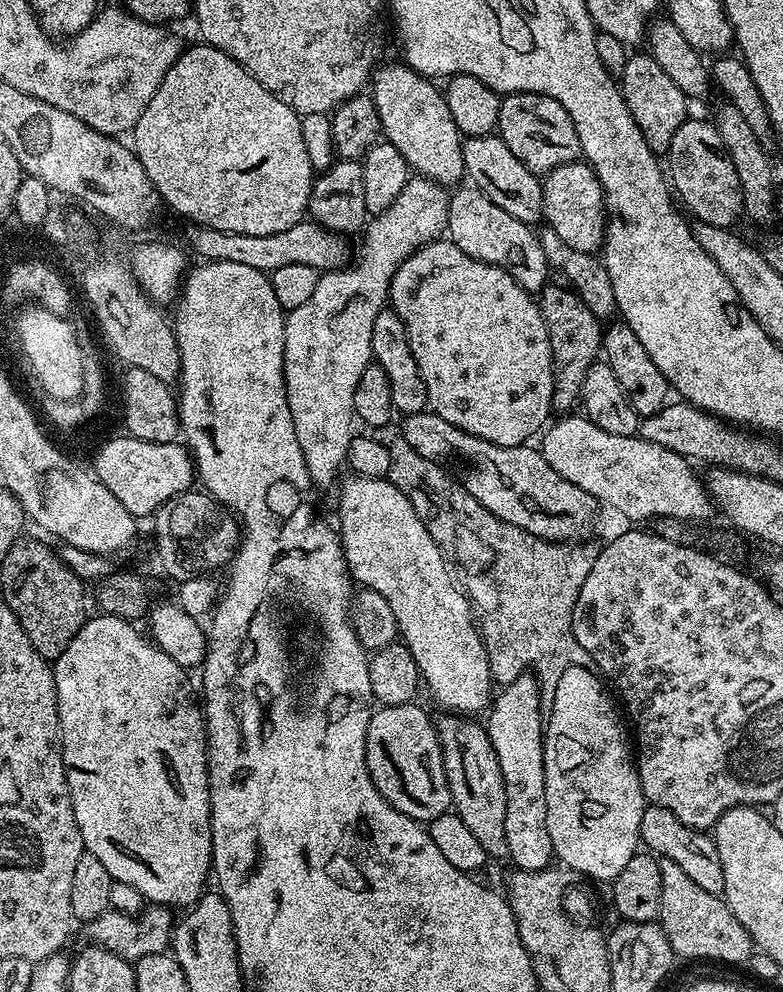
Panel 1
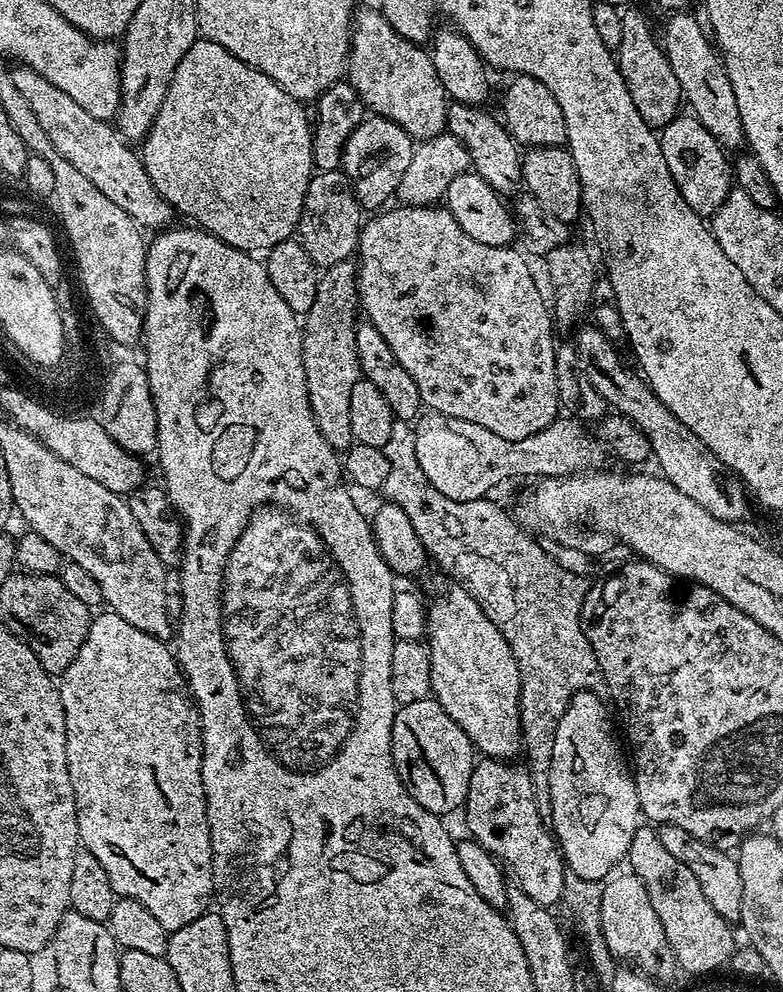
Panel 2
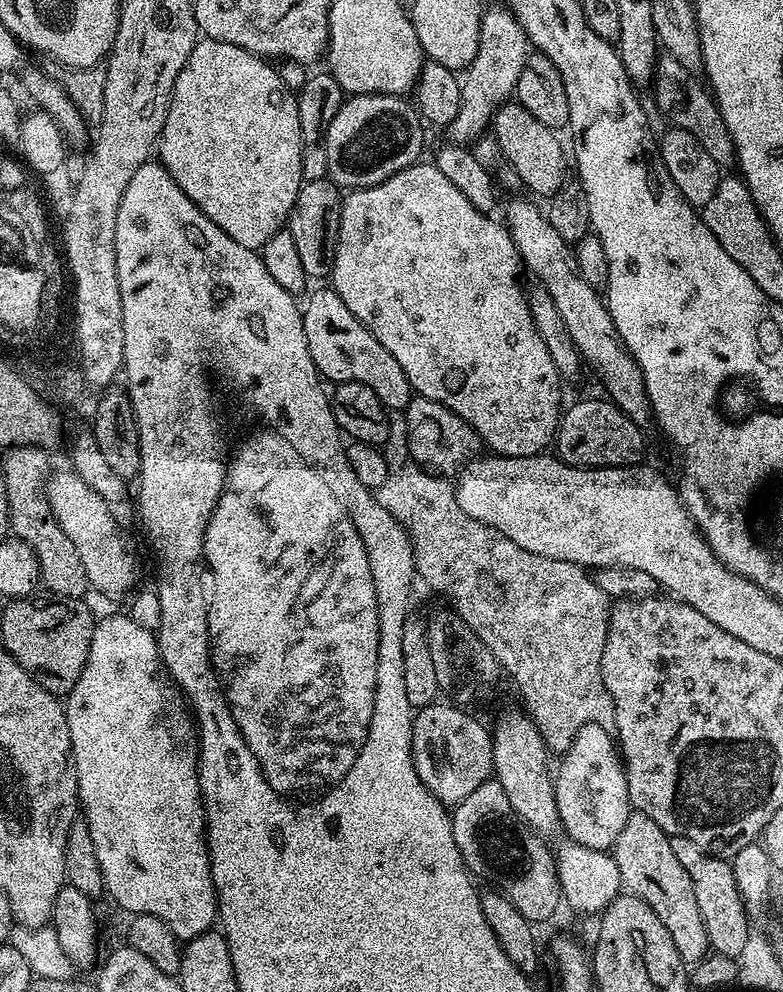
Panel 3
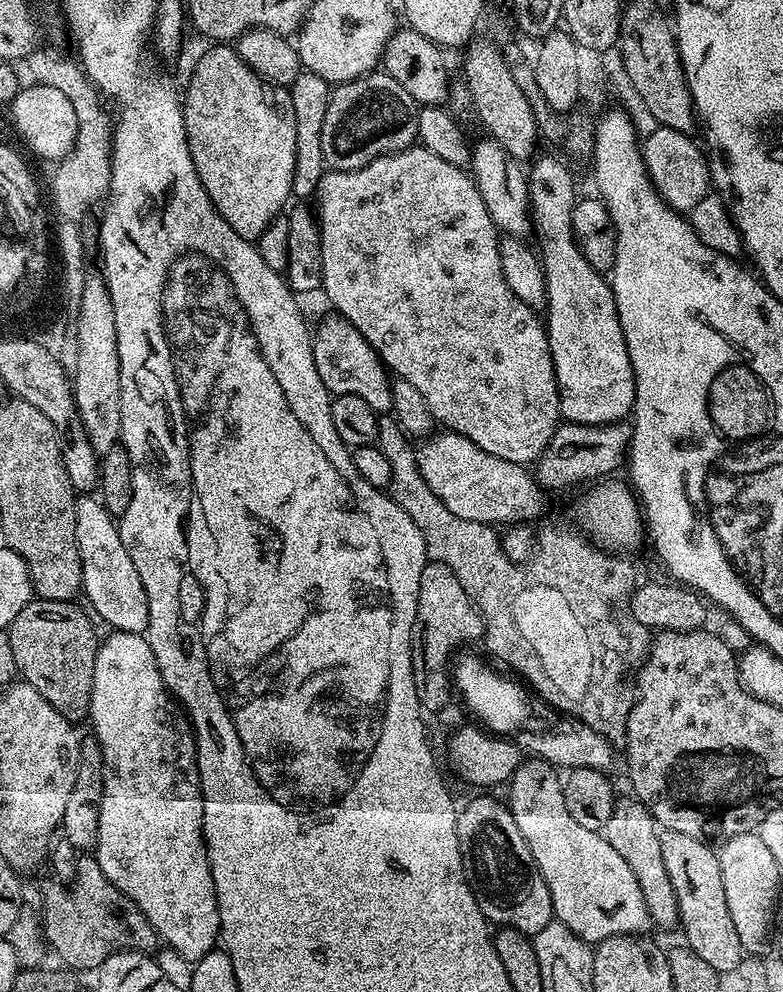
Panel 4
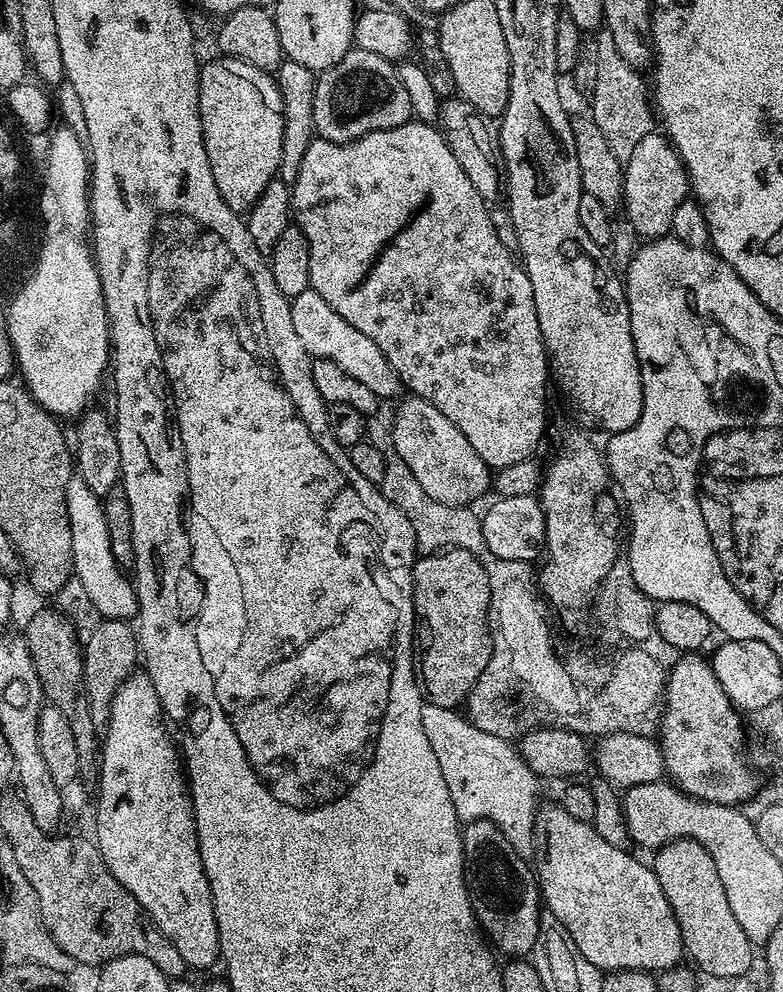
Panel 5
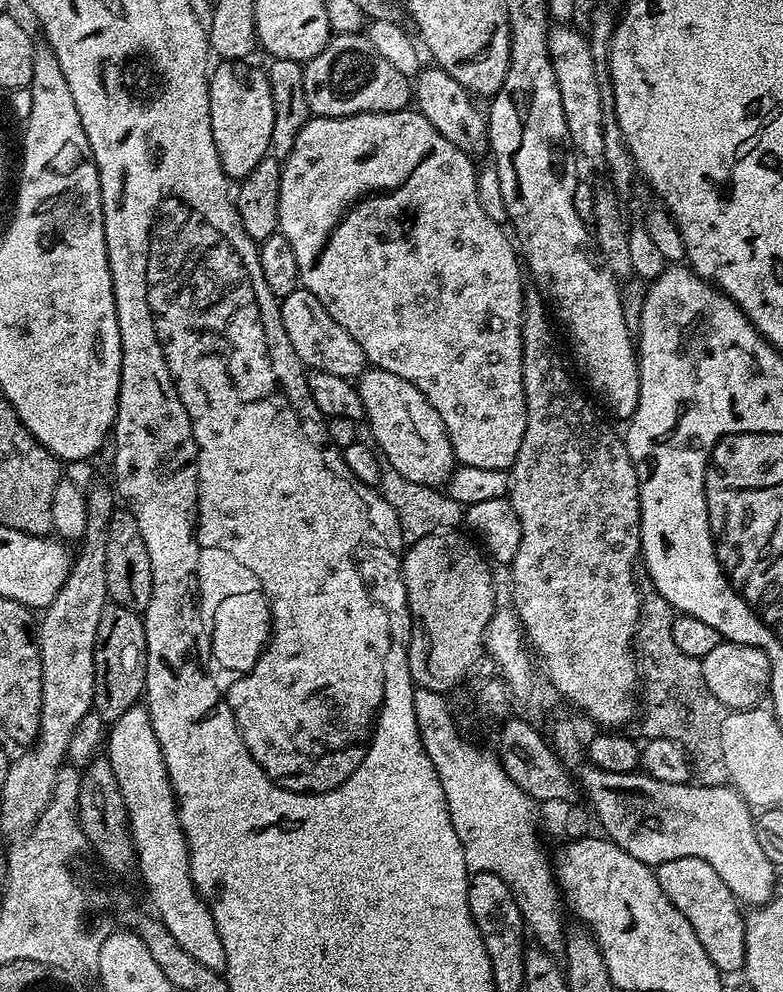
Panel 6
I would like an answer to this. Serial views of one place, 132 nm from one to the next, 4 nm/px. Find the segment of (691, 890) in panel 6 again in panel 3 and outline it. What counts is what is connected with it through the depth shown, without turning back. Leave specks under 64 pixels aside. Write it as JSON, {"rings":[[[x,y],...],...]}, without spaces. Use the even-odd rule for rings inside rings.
{"rings":[[[673,836],[672,845],[678,862],[686,866],[686,874],[690,874],[694,882],[694,899],[698,902],[702,922],[706,924],[709,949],[717,956],[738,957],[745,949],[747,936],[750,933],[750,921],[744,909],[742,894],[738,890],[738,882],[734,878],[731,863],[727,859],[704,852],[685,836]]]}

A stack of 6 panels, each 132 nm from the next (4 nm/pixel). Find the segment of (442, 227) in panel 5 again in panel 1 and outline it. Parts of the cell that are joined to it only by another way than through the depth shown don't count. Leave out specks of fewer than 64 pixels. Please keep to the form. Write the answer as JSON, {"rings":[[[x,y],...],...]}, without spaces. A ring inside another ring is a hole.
{"rings":[[[451,239],[432,240],[429,244],[424,244],[417,252],[410,253],[397,266],[390,285],[390,307],[392,311],[398,314],[398,318],[402,318],[402,322],[406,326],[406,338],[410,342],[410,354],[414,354],[414,362],[418,362],[422,382],[426,382],[428,408],[438,413],[442,418],[446,418],[446,422],[450,422],[450,426],[458,426],[458,430],[482,438],[491,444],[518,446],[529,443],[533,439],[531,436],[536,431],[539,433],[549,423],[548,415],[553,415],[554,412],[552,407],[550,334],[546,334],[546,322],[542,318],[542,310],[537,297],[533,293],[527,292],[505,268],[470,258],[470,254],[458,250],[458,246],[452,243]]]}

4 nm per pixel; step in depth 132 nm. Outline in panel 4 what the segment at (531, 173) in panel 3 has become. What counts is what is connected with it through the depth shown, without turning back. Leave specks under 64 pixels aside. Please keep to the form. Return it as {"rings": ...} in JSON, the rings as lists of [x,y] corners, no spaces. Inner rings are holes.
{"rings":[[[476,38],[471,41],[462,73],[462,79],[474,97],[477,121],[481,125],[484,123],[484,128],[488,131],[485,133],[491,139],[497,140],[515,160],[527,161],[527,156],[536,148],[538,125],[535,116],[525,95],[510,74],[505,54],[499,52],[501,49],[491,39],[483,39]]]}

